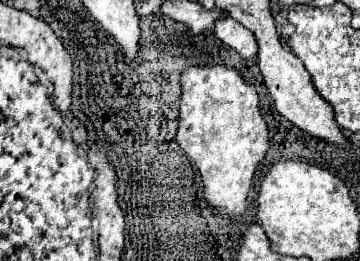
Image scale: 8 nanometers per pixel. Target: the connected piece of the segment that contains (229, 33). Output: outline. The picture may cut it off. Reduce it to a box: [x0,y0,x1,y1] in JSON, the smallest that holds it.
[215,17,259,61]

